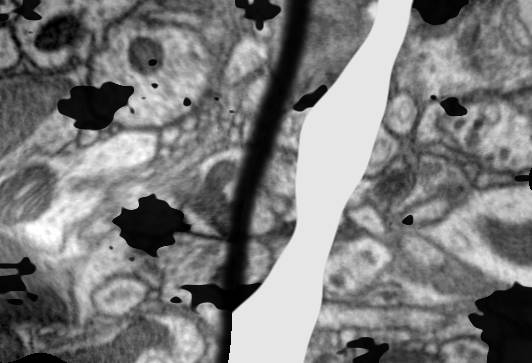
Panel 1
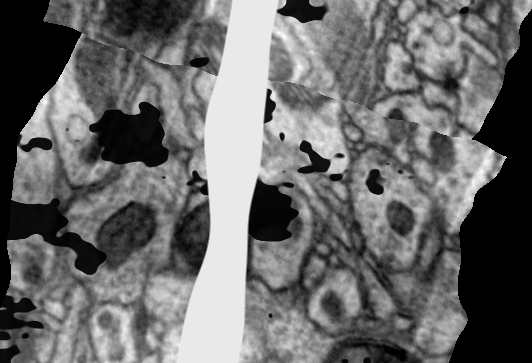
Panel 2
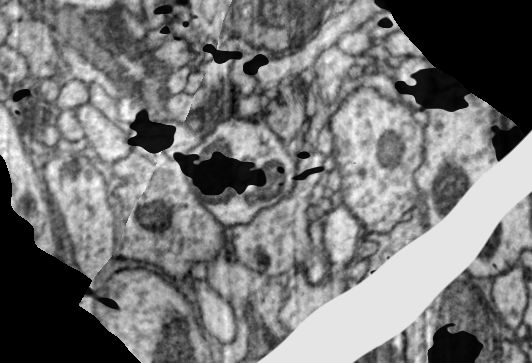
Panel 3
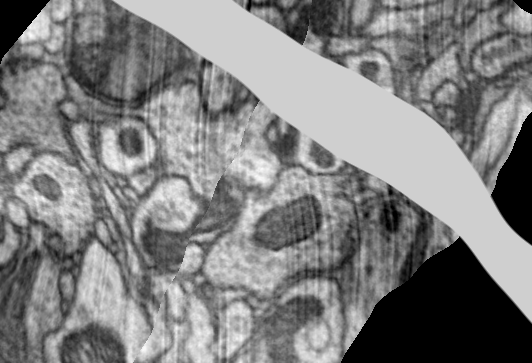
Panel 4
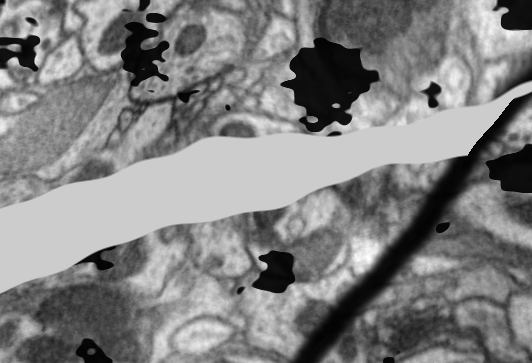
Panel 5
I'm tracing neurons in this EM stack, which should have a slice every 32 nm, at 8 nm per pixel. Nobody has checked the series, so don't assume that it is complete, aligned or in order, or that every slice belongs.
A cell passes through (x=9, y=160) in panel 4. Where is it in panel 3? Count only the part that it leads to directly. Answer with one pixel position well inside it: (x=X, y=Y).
(x=384, y=84)

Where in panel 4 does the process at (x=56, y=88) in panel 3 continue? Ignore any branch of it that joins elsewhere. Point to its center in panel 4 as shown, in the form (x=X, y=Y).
(x=448, y=95)

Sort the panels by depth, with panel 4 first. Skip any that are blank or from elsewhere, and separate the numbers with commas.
4, 2, 1, 5, 3

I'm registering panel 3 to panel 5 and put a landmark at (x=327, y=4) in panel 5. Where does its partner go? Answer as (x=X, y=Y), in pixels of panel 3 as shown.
(x=324, y=9)

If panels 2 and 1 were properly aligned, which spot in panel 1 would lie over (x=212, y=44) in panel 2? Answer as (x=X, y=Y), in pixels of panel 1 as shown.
(x=11, y=198)

